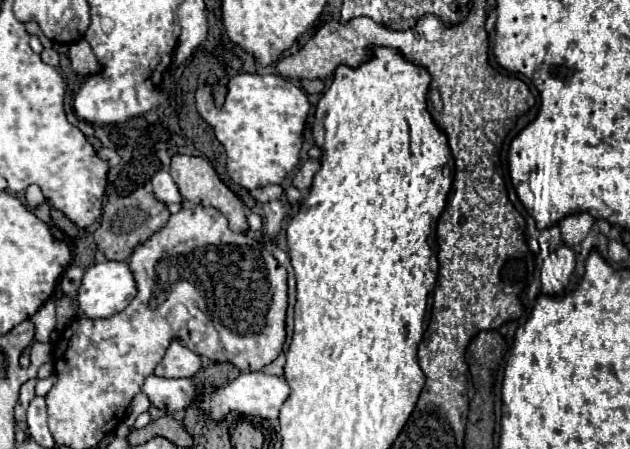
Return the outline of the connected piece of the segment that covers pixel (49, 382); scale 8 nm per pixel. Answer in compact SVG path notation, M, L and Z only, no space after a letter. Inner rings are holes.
M53 373L50 377L46 379L38 379L35 387L35 393L38 396L46 396L46 394L50 391L52 386L55 384L57 380L57 376Z

